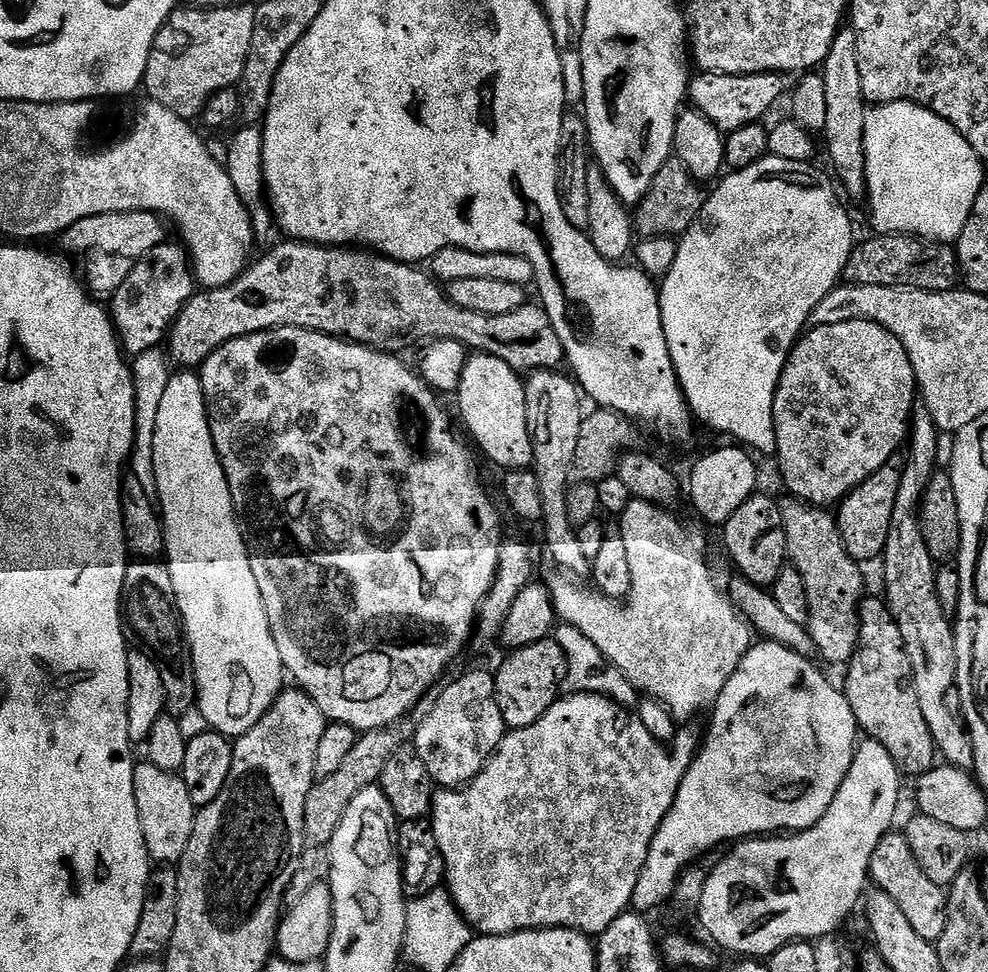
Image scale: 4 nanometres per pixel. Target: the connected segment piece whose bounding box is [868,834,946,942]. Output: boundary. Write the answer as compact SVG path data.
M889 834L881 840L874 850L872 861L868 867L871 883L877 884L879 891L896 904L896 909L904 915L904 923L914 928L918 938L935 942L939 940L944 929L946 911L946 892L934 882L930 882L921 874L920 868L912 861L912 851L903 835Z

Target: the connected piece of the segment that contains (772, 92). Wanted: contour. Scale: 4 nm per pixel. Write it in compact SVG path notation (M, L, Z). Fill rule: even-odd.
M713 72L696 74L691 77L687 99L691 107L699 112L717 131L725 134L742 130L747 124L759 124L764 115L775 106L784 92L779 75L763 72L757 76L722 76Z

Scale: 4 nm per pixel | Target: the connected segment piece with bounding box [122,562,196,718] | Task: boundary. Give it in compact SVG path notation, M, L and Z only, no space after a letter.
M129 563L124 575L122 620L126 625L126 636L131 647L139 655L150 658L162 678L167 715L179 718L196 704L196 682L186 659L186 637L171 591L168 569L163 563Z

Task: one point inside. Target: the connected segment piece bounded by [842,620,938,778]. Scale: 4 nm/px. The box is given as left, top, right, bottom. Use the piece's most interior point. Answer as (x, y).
(878, 686)

